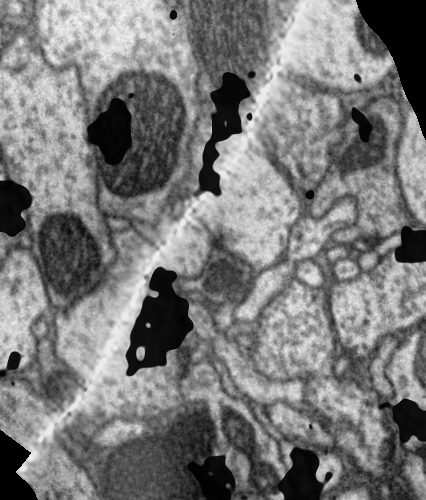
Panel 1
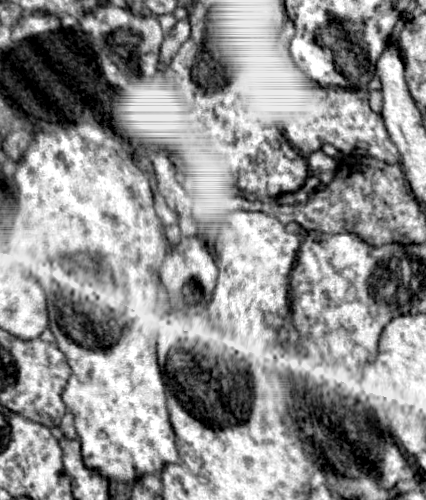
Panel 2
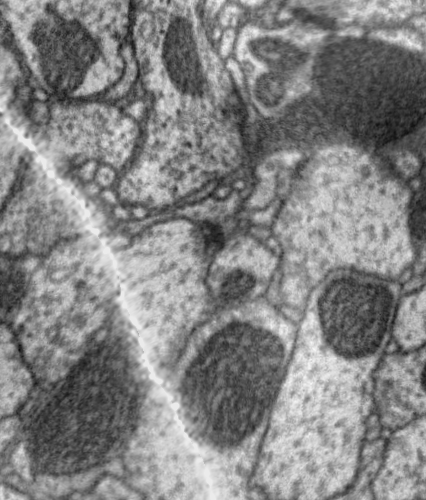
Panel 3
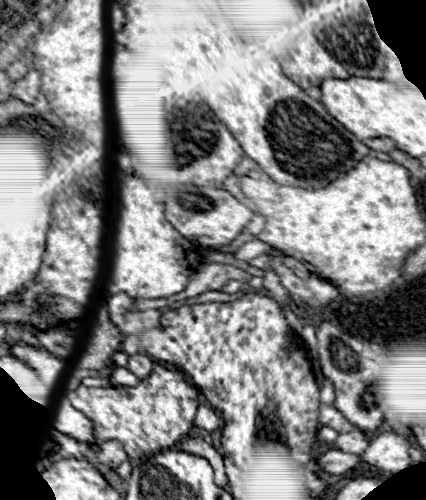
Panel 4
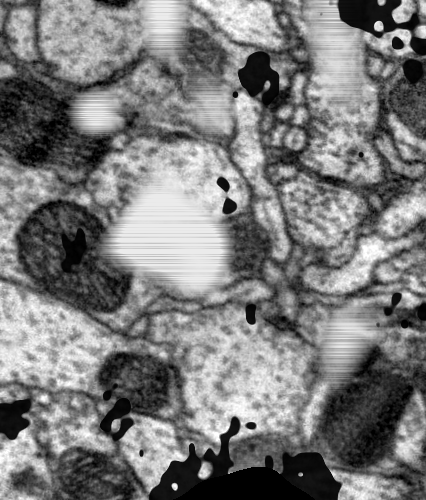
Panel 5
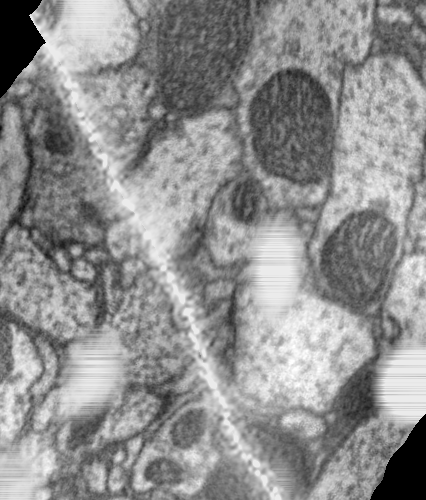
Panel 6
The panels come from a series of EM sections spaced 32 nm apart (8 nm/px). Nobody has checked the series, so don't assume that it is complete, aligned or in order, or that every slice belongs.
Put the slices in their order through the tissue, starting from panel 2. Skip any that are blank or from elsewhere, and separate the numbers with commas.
2, 3, 4, 6, 1, 5

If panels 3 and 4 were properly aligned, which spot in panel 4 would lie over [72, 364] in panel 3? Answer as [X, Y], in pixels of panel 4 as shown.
[87, 206]

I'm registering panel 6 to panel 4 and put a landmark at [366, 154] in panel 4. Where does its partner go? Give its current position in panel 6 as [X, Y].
[372, 318]

